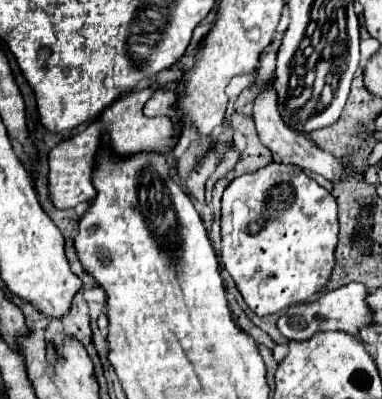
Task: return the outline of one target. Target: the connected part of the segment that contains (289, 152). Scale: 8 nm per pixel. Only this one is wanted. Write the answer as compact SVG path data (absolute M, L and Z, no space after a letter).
M272 88L266 90L266 92L260 92L256 96L256 102L254 102L254 122L256 122L256 130L258 130L258 136L260 136L260 142L266 148L272 150L276 160L280 160L284 164L300 166L300 168L310 170L310 172L318 172L318 174L322 174L328 180L338 180L342 176L342 168L338 166L338 160L334 160L334 158L330 158L330 154L318 150L314 146L314 142L310 142L304 134L294 132L290 126L284 124L280 112L278 112L278 106L276 106L276 92Z

